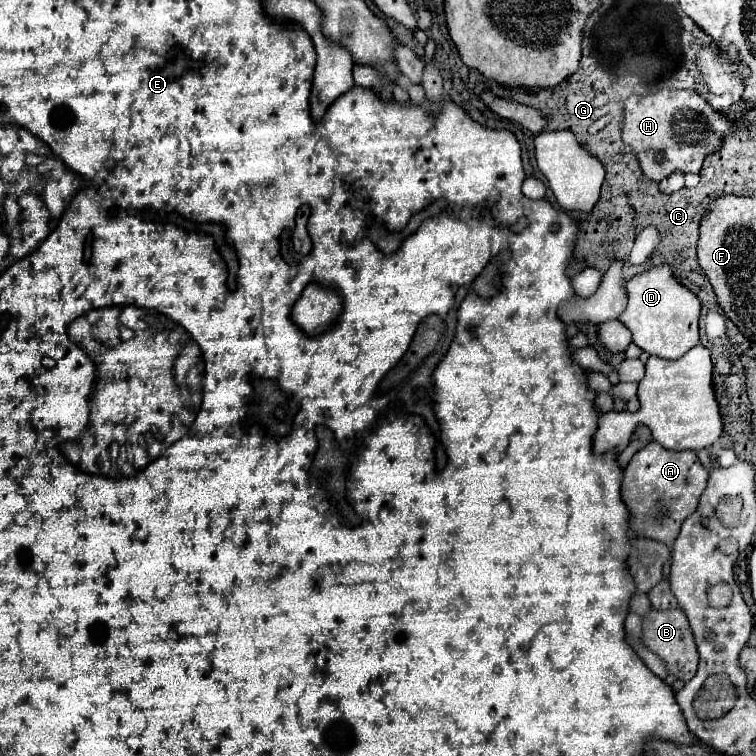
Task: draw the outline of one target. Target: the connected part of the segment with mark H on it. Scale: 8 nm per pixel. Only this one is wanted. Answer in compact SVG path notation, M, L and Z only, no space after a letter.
M662 89L646 97L628 97L624 107L622 141L638 153L644 175L662 181L672 171L700 173L704 159L722 149L726 137L738 129L738 123L736 117L716 111L696 91Z

